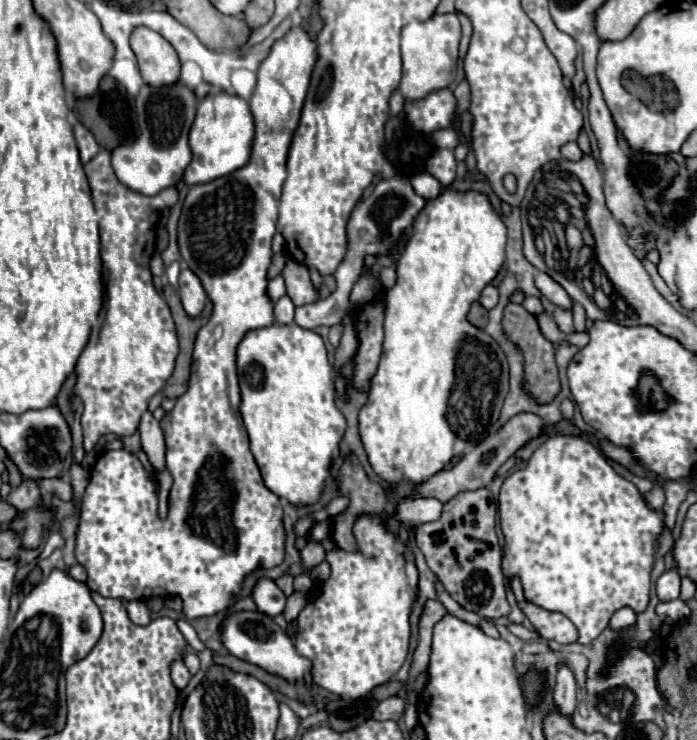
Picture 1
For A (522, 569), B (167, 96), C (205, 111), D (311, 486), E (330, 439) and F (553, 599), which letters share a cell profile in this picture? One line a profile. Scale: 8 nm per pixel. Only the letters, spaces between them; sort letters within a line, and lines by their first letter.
A F
B
C
D E

